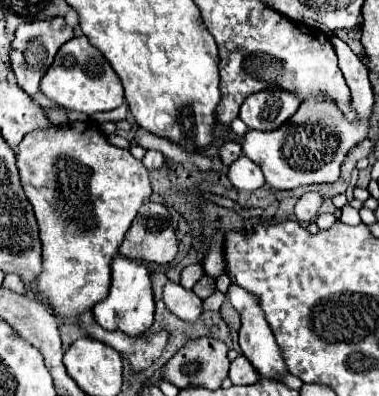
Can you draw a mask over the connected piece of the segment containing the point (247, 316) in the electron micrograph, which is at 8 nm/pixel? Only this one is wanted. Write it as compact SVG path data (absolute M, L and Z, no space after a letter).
M232 284L230 290L228 290L228 300L230 300L232 306L238 310L240 320L242 320L240 332L238 332L238 334L240 334L238 342L240 342L242 354L252 362L252 366L258 370L260 376L278 380L278 376L280 376L280 374L286 374L288 370L286 370L284 360L282 360L282 356L280 356L280 348L278 348L276 340L274 340L274 334L272 334L272 330L270 330L270 326L268 326L268 322L266 322L266 318L264 318L264 314L262 314L262 308L258 306L258 298L256 298L254 294L250 294L248 290L238 288L236 284Z

